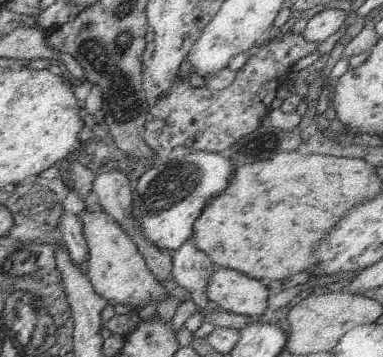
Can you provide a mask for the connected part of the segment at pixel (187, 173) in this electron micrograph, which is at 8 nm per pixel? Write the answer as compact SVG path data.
M193 150L182 160L169 160L147 170L133 192L130 214L142 227L141 233L157 248L175 251L192 238L198 217L211 199L219 195L234 175L233 162L212 151Z

